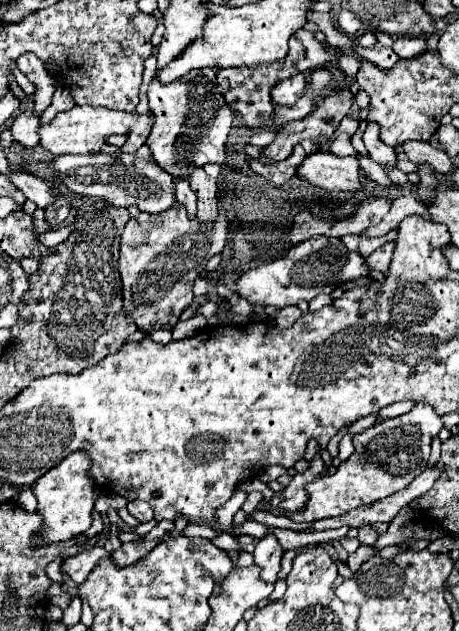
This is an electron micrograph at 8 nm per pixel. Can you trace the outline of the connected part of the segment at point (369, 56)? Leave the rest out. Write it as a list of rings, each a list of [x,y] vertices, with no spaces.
[[[355,43],[355,55],[363,55],[363,61],[373,63],[375,67],[379,65],[381,69],[391,69],[399,57],[395,55],[395,51],[391,47],[383,47],[383,45],[373,45],[373,47],[361,47],[359,43]]]

